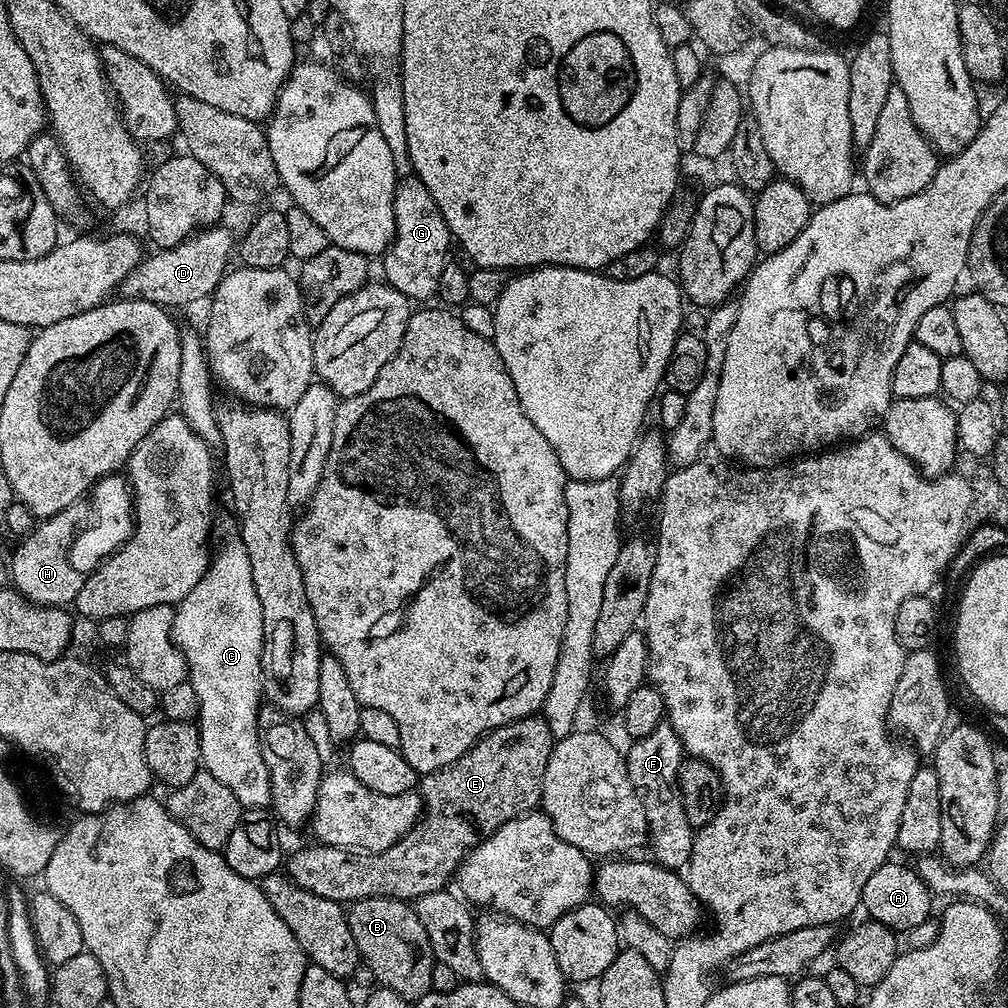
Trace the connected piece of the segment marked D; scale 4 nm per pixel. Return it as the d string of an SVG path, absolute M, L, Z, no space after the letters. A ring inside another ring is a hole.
M220 227L205 228L178 246L153 251L153 256L145 255L139 266L130 270L130 274L126 274L126 278L120 283L119 295L126 300L149 300L169 310L177 310L176 308L182 307L183 304L196 304L199 300L207 301L220 284L225 272L229 271L228 259L231 256L233 259L234 256L234 236L232 240L231 230Z

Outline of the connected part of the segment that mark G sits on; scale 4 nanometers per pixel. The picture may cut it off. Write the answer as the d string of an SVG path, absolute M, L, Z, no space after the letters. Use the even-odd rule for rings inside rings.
M415 174L397 179L394 226L396 236L392 240L391 249L382 256L383 279L394 290L408 297L409 301L431 301L428 299L436 296L438 278L442 278L442 270L450 260L448 247L453 247L454 241L452 231L446 226L446 218L442 218L442 210L438 210L438 202L430 198L430 190L426 190L426 186Z

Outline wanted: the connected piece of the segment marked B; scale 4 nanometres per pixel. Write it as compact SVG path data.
M368 896L357 900L347 909L348 925L360 951L360 959L372 971L375 983L394 990L404 1000L419 1002L432 991L430 974L434 957L430 938L418 918L415 907L407 900L385 896Z

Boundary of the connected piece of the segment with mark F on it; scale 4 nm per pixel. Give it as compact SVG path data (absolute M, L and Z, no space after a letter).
M665 722L658 726L646 738L632 740L626 748L628 761L628 781L636 787L642 806L646 810L648 823L648 844L652 853L651 859L663 868L684 870L688 867L688 859L692 853L694 829L686 818L686 810L680 797L678 772L686 753L672 725Z

